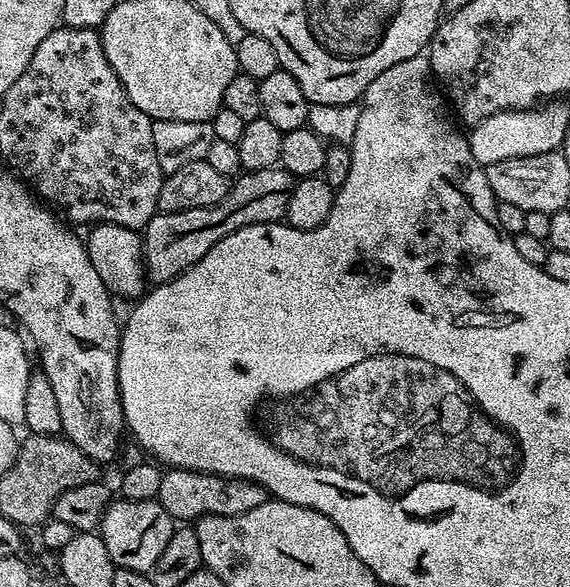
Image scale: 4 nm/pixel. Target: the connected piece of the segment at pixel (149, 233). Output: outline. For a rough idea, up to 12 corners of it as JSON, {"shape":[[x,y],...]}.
{"shape":[[274,166],[233,180],[216,205],[163,211],[141,232],[151,284],[224,237],[285,216],[295,180]]}

